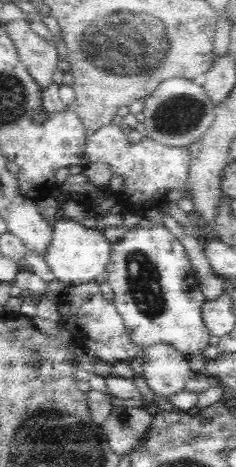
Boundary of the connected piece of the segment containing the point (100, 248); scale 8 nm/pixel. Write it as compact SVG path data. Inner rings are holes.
M63 218L54 224L53 239L44 258L55 279L63 282L67 288L71 288L95 282L99 275L106 272L111 254L112 245L99 230L86 228L83 224Z

